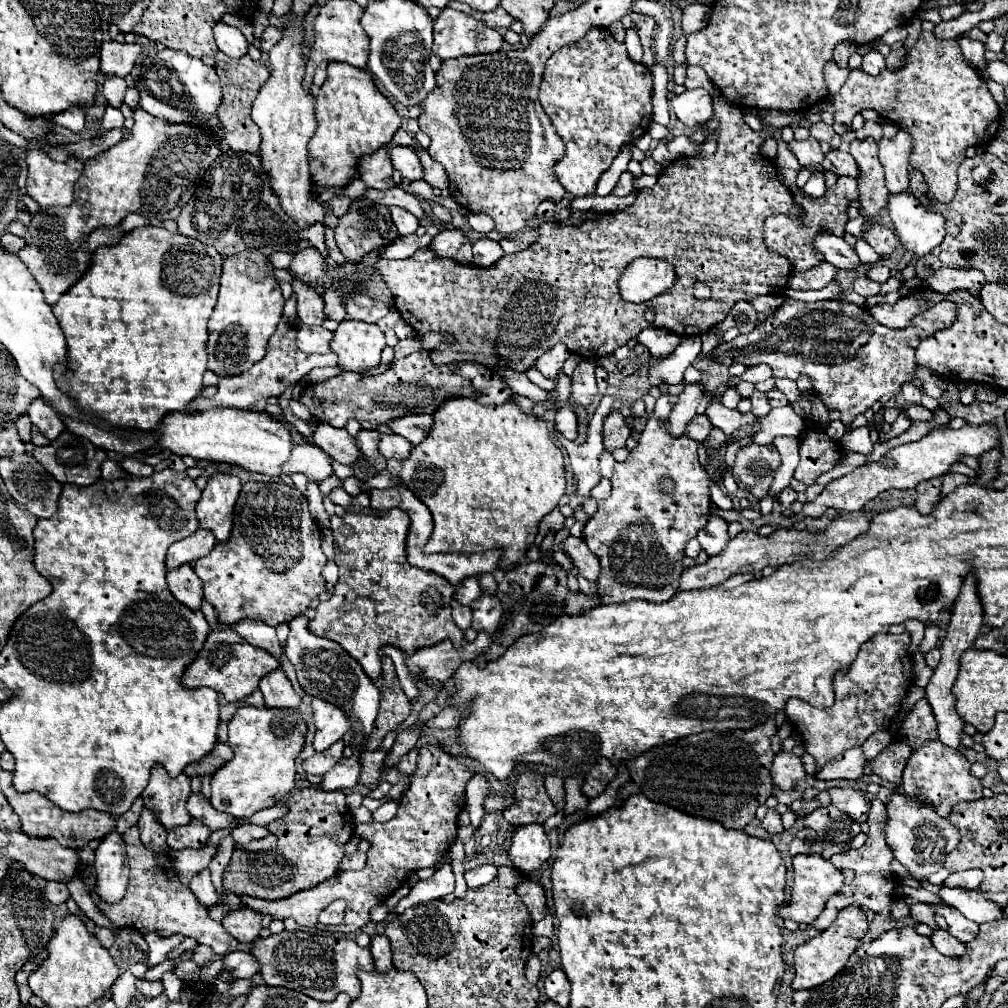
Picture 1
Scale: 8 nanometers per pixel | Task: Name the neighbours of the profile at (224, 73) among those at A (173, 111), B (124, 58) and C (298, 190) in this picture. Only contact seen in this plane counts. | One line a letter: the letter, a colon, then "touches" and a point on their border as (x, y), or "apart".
A: touches (220, 104)
B: apart
C: touches (251, 109)

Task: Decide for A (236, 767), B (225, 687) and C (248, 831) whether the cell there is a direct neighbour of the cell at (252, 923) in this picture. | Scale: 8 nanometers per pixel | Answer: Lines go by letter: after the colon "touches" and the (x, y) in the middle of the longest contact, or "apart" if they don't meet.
A: apart
B: apart
C: apart

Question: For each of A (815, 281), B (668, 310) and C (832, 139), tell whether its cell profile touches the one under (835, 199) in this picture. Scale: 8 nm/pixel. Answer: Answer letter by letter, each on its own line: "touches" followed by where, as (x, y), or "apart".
A: touches (807, 269)
B: touches (781, 214)
C: apart

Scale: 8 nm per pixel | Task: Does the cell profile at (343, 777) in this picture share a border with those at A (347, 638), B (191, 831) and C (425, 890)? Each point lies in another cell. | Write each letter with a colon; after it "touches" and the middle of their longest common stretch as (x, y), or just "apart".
A: apart
B: apart
C: apart

